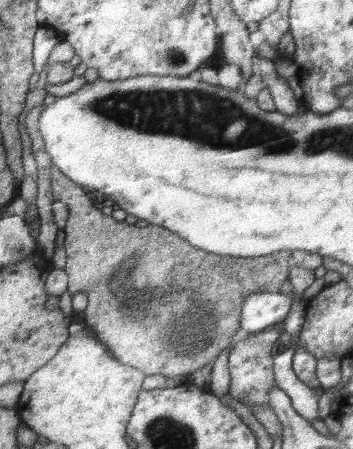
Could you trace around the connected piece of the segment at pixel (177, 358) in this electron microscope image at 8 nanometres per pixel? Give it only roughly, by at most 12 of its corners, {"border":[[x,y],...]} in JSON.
{"border":[[50,165],[68,293],[124,365],[192,375],[290,249],[214,255]]}

